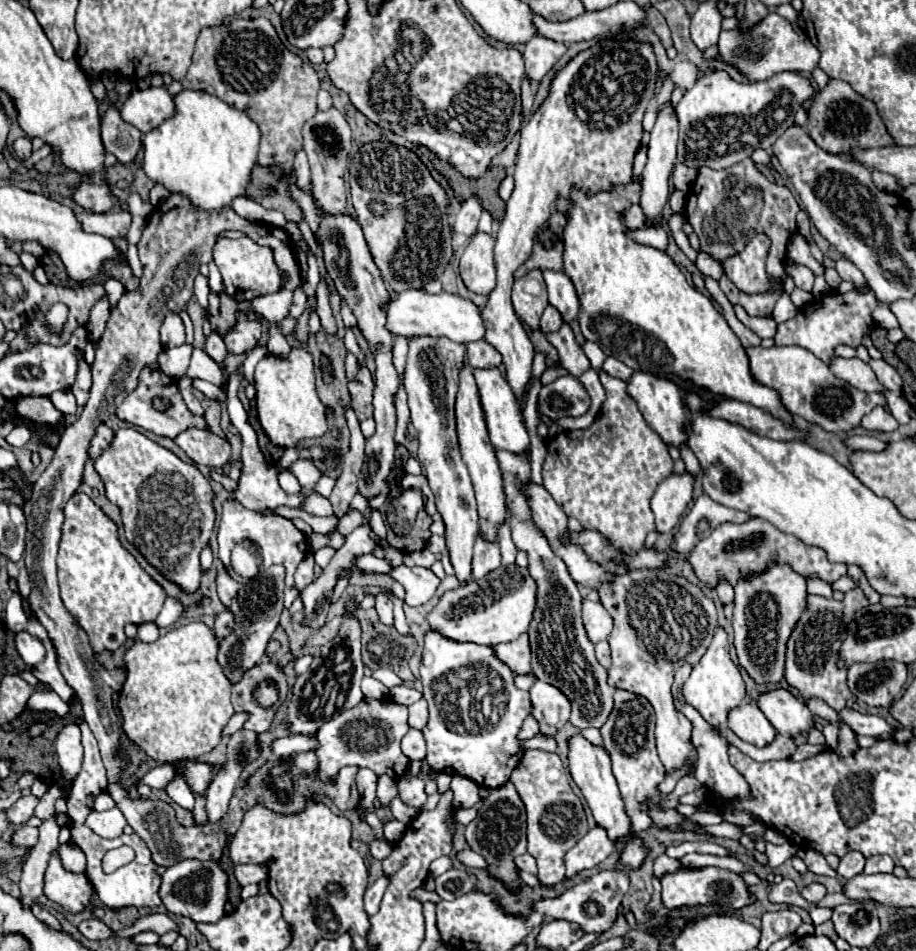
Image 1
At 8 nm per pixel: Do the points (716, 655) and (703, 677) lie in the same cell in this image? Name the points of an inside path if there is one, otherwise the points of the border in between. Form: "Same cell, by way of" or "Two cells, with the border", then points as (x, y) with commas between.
Same cell, by way of (715, 670)

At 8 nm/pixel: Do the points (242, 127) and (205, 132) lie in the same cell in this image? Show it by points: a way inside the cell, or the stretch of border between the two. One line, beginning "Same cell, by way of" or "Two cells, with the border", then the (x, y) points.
Same cell, by way of (224, 135)

